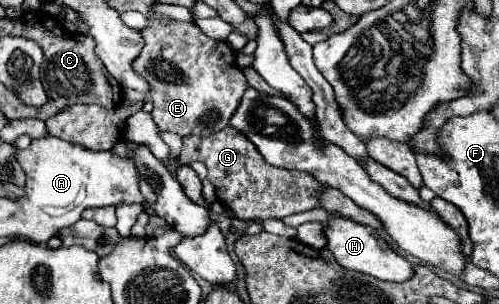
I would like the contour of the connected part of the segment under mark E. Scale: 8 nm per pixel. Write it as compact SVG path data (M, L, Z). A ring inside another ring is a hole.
M148 20L144 28L138 30L144 40L144 48L132 64L132 70L152 84L152 92L148 92L148 100L154 104L152 118L158 128L164 132L174 132L180 136L212 136L228 126L232 112L238 108L248 82L240 68L236 68L236 52L228 42L218 42L208 38L196 24L180 22L180 20Z

